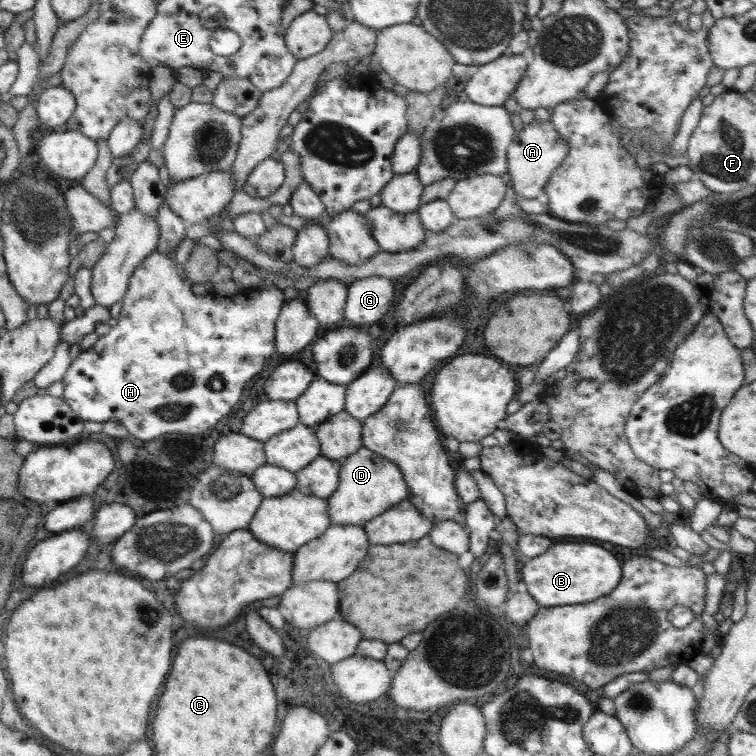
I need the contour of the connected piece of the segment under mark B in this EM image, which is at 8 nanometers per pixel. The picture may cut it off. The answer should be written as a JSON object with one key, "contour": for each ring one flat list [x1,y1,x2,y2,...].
{"contour":[[566,542,566,544,552,544,544,554,532,558,522,568,522,578,528,587,528,593,540,606,564,606,564,604,578,604,590,602,612,592,620,583,620,562,602,546,584,542]]}

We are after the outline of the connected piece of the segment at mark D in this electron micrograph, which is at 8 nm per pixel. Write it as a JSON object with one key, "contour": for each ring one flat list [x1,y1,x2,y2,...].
{"contour":[[362,447,342,460,339,478,340,482,334,494,326,499,328,518,334,526,356,524,363,527,369,520,400,504,408,496,408,486,398,466,368,448]]}

